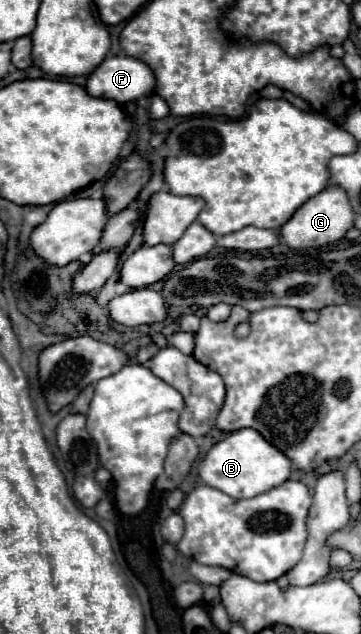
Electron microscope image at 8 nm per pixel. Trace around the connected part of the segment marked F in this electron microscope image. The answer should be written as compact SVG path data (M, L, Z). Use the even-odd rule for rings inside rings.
M125 54L107 56L89 76L85 90L95 98L109 98L119 104L137 100L153 90L153 72L141 60Z

